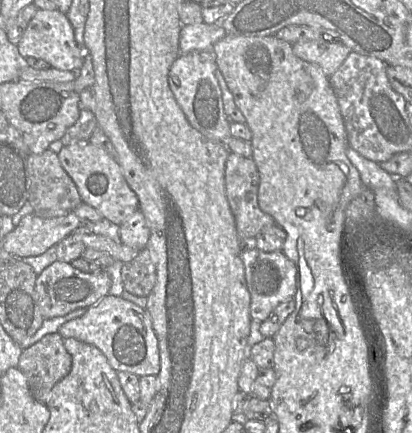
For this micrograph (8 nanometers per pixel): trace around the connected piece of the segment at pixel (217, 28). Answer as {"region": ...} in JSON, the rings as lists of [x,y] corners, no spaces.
{"region":[[[221,23],[183,25],[180,32],[179,47],[181,54],[193,51],[212,51],[216,42],[228,33]]]}

